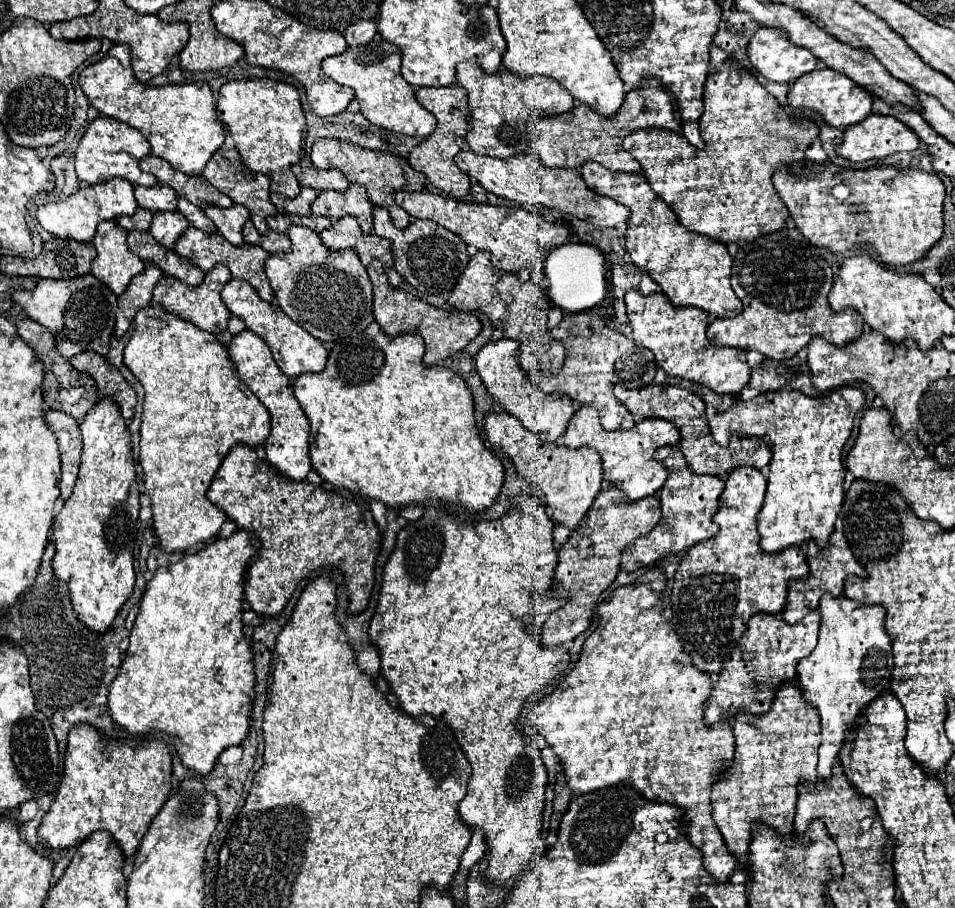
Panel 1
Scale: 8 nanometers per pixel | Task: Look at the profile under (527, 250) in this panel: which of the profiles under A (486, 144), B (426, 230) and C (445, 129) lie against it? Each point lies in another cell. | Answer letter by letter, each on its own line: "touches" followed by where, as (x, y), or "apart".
A: apart
B: touches (443, 227)
C: touches (454, 197)

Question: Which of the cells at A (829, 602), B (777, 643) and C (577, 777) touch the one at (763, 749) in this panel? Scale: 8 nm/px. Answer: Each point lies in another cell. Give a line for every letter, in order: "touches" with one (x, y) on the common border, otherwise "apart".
A: touches (819, 725)
B: touches (769, 707)
C: touches (718, 827)

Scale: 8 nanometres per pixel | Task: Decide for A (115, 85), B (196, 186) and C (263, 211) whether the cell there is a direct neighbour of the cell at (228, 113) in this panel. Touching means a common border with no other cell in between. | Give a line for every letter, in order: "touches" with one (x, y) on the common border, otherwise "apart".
A: touches (218, 116)
B: apart
C: touches (251, 169)

